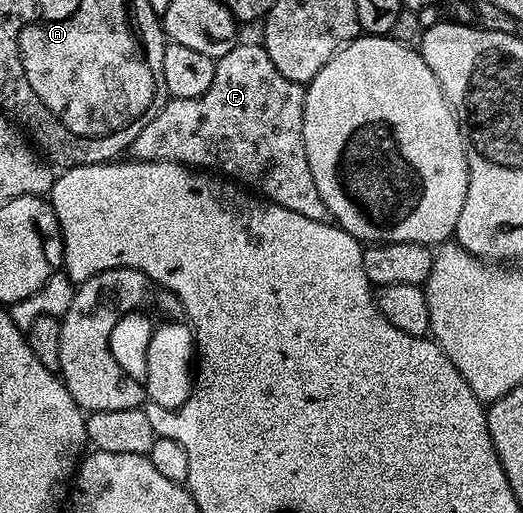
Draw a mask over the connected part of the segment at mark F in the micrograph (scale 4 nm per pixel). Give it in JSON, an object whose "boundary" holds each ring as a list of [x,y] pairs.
{"boundary":[[[235,43],[228,55],[215,60],[212,84],[204,95],[194,99],[176,97],[167,100],[156,119],[152,119],[152,123],[136,135],[128,150],[129,156],[135,161],[175,161],[199,171],[217,171],[249,187],[265,200],[288,207],[288,211],[296,211],[296,215],[305,215],[317,221],[327,220],[330,212],[316,189],[312,167],[308,167],[308,151],[304,151],[305,88],[297,81],[286,79],[276,69],[276,63],[268,57],[265,45],[242,44]]]}

